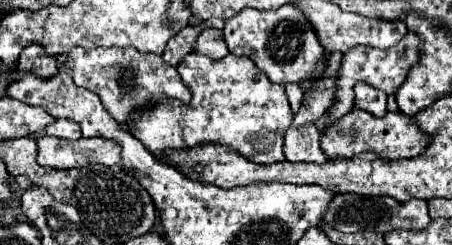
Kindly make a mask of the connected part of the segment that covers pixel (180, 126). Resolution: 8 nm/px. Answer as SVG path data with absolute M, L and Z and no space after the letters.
M188 54L180 62L178 72L182 82L192 90L192 102L180 104L178 100L168 100L142 114L136 114L132 128L122 126L132 132L160 162L172 166L166 156L168 148L182 150L194 148L198 144L222 144L236 150L250 162L284 162L282 142L284 132L292 124L292 110L284 94L284 86L268 80L268 76L256 68L248 58L238 58L226 54L226 58L212 60L200 54Z

